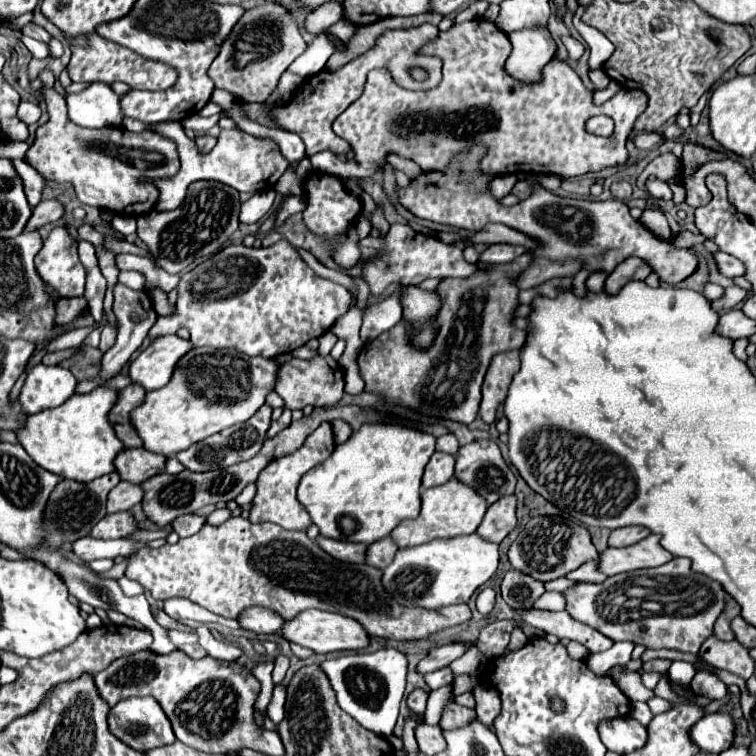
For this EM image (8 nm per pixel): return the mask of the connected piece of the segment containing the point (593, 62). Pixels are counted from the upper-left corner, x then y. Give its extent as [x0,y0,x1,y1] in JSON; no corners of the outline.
[573,5,615,69]

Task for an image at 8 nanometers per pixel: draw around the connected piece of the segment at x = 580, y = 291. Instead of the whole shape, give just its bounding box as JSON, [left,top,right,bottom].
[572,269,590,297]

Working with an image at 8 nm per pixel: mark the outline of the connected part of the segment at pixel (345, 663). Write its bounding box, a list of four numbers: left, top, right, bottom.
[321,647,409,737]

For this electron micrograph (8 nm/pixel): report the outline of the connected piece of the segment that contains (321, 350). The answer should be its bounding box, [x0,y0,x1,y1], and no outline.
[318,331,338,356]

